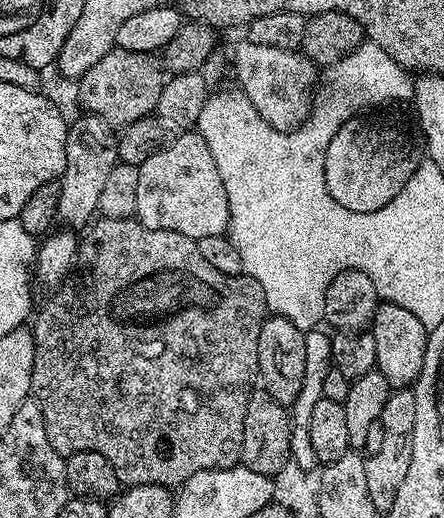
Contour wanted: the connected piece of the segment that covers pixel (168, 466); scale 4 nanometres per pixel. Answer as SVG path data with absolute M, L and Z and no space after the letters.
M98 217L84 234L69 277L50 293L53 295L37 314L37 323L31 326L35 348L31 394L41 405L51 448L55 448L55 452L62 456L75 452L99 452L99 456L107 456L107 460L111 460L111 468L115 468L115 476L119 476L125 488L143 484L179 488L187 479L195 476L195 472L238 465L243 452L243 420L247 416L249 397L253 395L259 378L259 330L263 328L267 317L263 288L259 288L257 281L244 272L218 272L211 264L207 264L199 252L197 239L188 238L174 230L147 228L136 217Z

